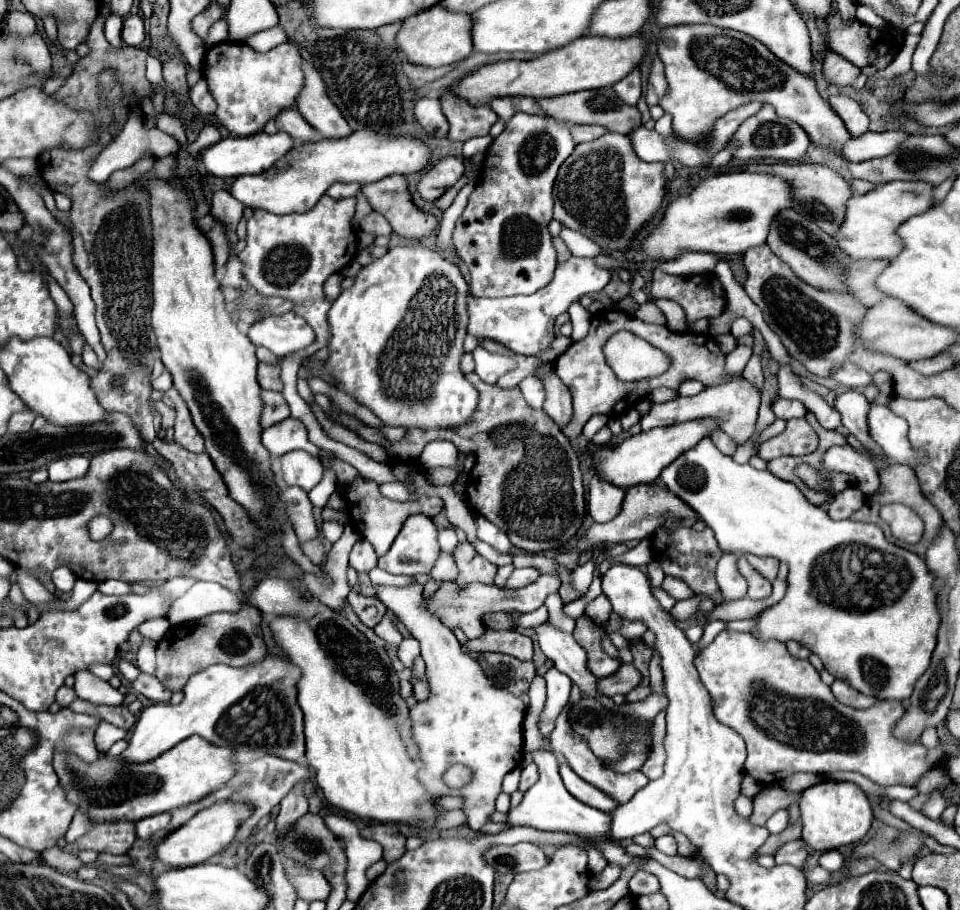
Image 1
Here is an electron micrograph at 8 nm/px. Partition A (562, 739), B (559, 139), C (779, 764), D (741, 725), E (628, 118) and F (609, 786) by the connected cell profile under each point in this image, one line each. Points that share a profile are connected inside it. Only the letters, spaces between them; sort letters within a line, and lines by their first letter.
A F
B
C D
E

